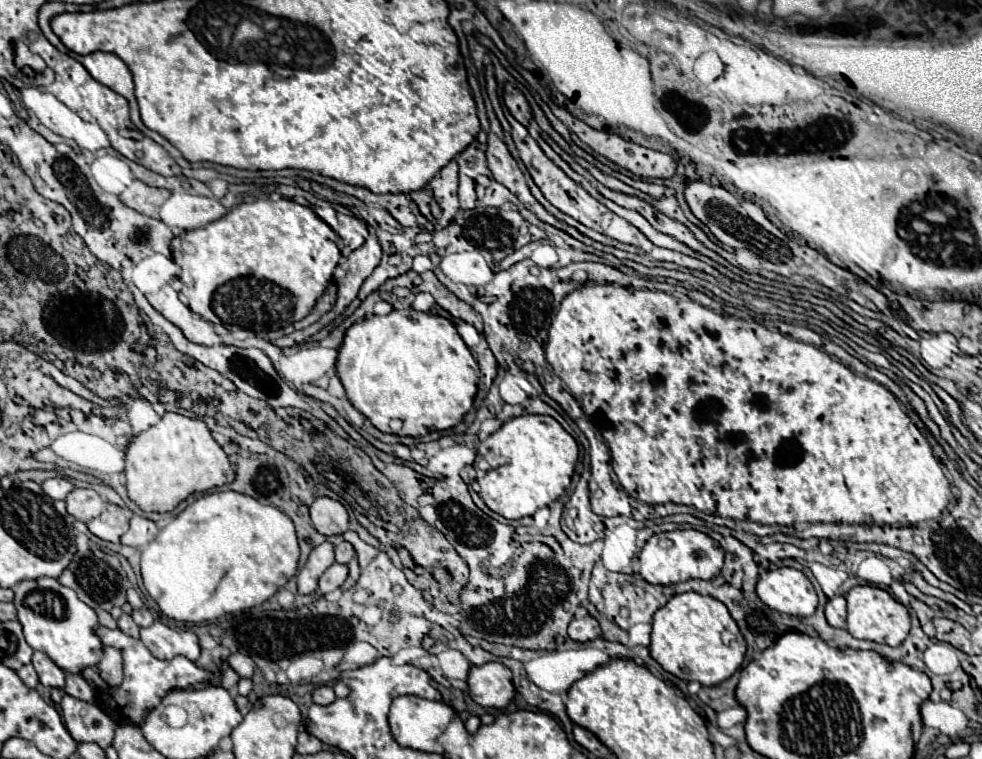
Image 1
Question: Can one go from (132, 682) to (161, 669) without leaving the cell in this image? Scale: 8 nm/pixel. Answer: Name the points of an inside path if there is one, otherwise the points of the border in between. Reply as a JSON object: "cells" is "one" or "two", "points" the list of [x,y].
{"cells":"one","points":[[144,673]]}

